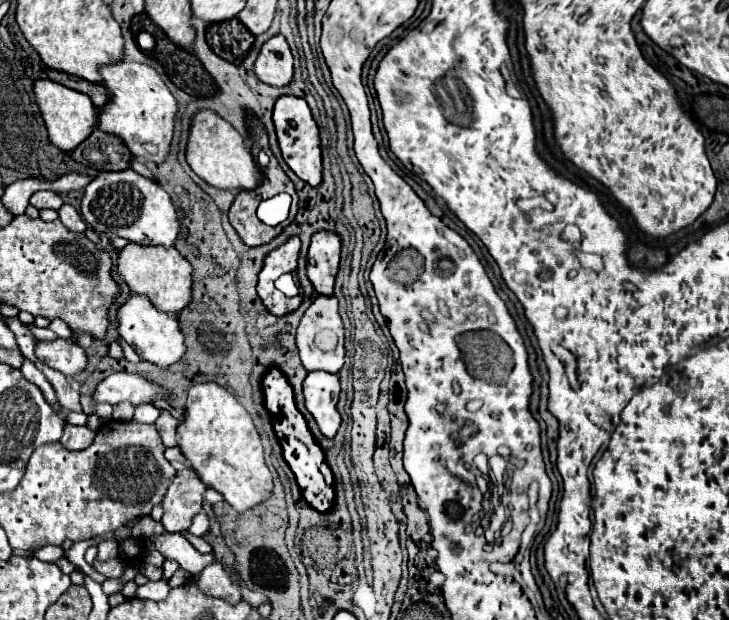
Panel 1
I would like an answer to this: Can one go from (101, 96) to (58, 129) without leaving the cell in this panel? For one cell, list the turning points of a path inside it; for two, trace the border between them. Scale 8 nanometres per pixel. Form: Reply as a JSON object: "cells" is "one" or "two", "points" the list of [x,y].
{"cells":"two","points":[[48,79],[67,86],[71,90],[87,94],[93,101],[93,104],[96,104],[96,107],[100,109]]}

